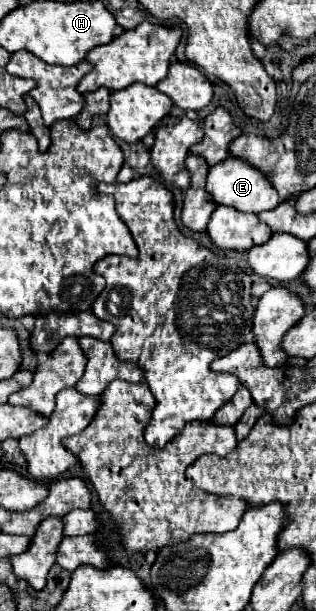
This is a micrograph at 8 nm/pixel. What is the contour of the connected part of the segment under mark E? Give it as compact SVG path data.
M228 156L226 160L214 164L206 178L206 192L212 196L216 204L224 204L230 208L236 208L244 214L260 214L264 210L272 210L280 204L280 198L276 190L268 184L268 180L248 162L242 162L240 158Z

